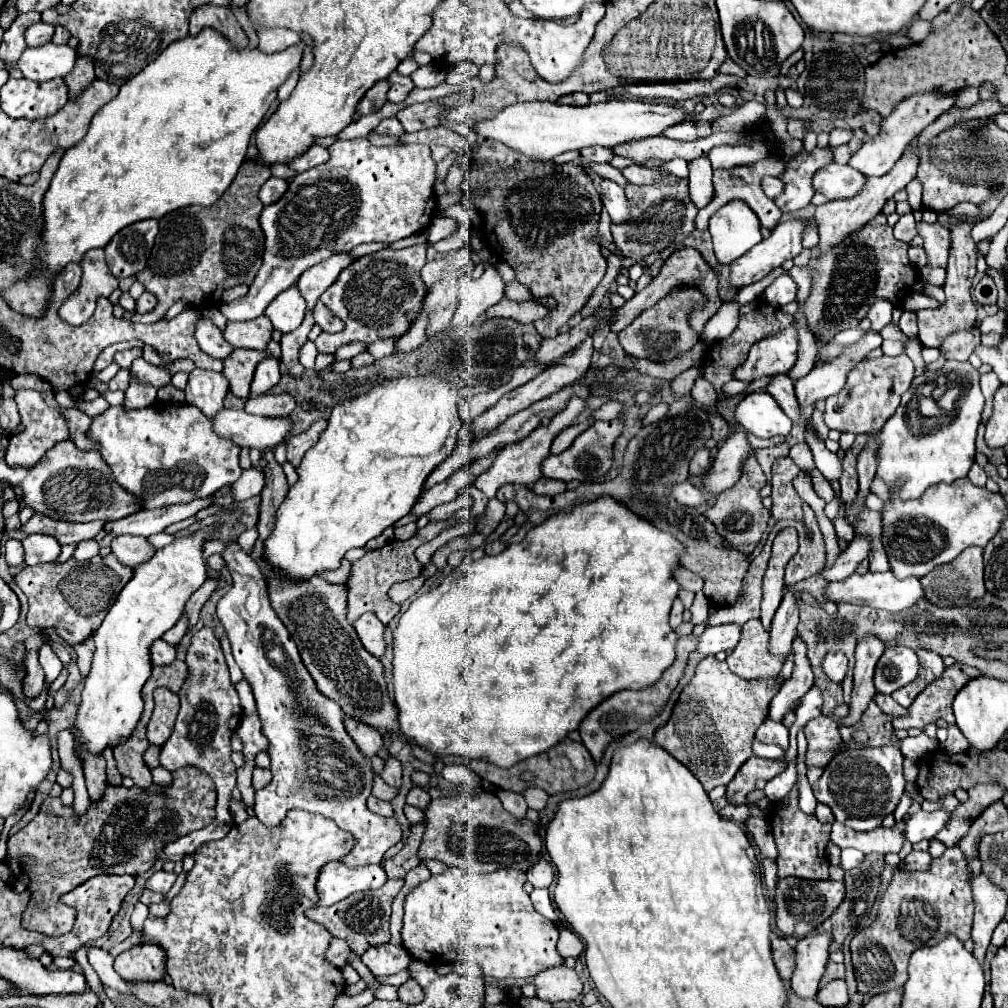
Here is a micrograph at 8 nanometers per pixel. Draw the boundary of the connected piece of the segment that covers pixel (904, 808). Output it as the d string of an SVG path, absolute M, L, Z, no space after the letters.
M904 792L903 796L901 797L900 803L898 804L898 807L896 808L897 810L894 811L896 822L902 821L902 819L904 819L904 815L907 815L909 808L913 802L914 800L911 799L906 792Z

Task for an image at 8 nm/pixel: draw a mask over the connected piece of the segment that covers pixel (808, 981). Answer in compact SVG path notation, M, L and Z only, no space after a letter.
M826 933L808 935L796 945L796 969L792 975L792 991L798 997L816 997L818 983L830 959L830 937Z

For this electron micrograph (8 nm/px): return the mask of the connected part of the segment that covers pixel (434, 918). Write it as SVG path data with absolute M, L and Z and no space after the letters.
M458 867L446 869L446 873L432 875L418 883L404 899L404 927L402 945L406 951L424 963L456 963L474 961L484 969L486 977L494 979L526 979L536 977L540 971L560 967L564 959L556 951L558 927L532 909L532 901L524 891L526 875L520 869L500 867L494 873L478 875Z

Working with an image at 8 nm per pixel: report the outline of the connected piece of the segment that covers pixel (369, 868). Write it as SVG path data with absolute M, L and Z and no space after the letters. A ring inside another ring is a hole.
M330 861L330 865L322 867L318 875L318 895L320 905L334 905L356 891L378 889L388 881L382 865L364 865L364 867L348 867L342 861Z

